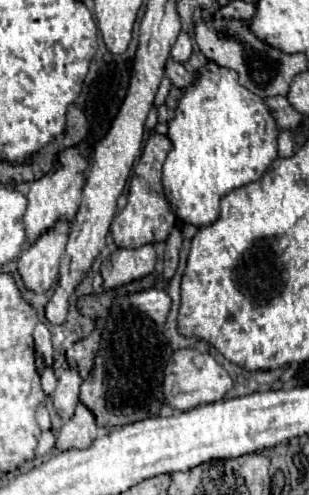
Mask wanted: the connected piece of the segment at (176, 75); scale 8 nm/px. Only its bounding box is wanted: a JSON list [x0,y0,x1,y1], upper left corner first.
[166,60,192,88]

